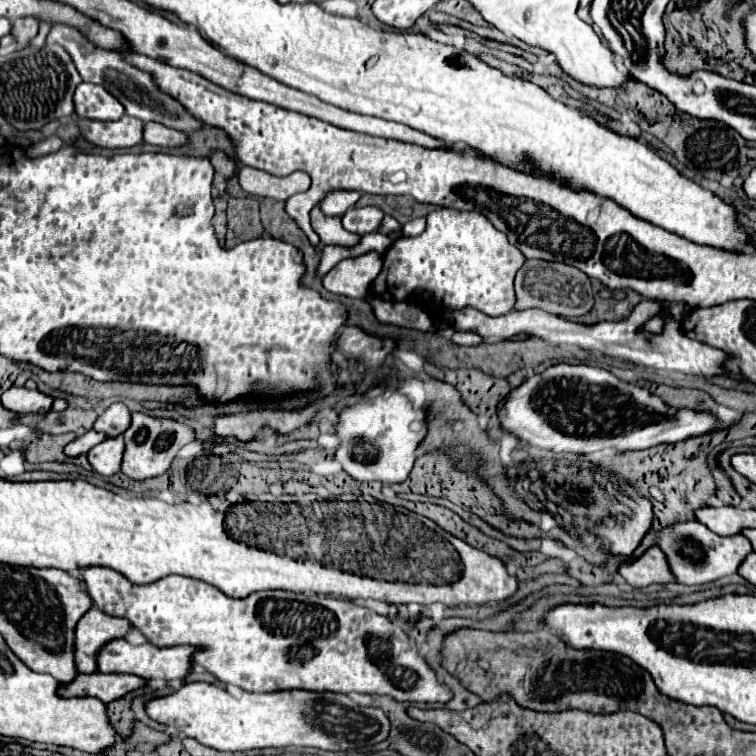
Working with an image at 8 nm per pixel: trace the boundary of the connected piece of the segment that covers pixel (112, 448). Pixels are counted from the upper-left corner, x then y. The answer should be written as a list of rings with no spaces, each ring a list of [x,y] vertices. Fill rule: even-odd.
[[[122,437],[116,439],[104,439],[94,449],[88,451],[88,461],[92,469],[104,477],[112,477],[120,471],[120,459],[122,459],[124,441]]]

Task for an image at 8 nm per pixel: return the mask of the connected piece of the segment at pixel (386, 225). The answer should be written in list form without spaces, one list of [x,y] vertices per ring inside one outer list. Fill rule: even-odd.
[[[384,215],[384,218],[382,220],[382,225],[380,226],[380,229],[378,230],[378,233],[382,234],[389,234],[391,231],[401,231],[402,230],[402,225],[394,219],[390,215]]]

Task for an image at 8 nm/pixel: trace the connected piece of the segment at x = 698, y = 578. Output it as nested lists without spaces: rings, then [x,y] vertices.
[[[700,521],[676,523],[668,529],[664,529],[658,535],[658,547],[664,549],[664,553],[670,561],[670,569],[674,569],[674,577],[678,577],[678,583],[684,583],[684,585],[704,585],[704,583],[712,583],[722,577],[734,575],[738,571],[738,567],[742,565],[742,561],[746,559],[746,555],[750,555],[754,551],[748,537],[744,537],[744,535],[720,537],[720,535],[712,533]]]

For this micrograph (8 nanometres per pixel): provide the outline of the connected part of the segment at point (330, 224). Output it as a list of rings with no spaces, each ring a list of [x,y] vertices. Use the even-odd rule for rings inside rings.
[[[314,207],[310,211],[310,219],[312,219],[312,229],[318,233],[322,245],[340,245],[340,247],[354,247],[360,237],[358,235],[350,235],[342,229],[340,225],[340,217],[326,217],[320,207]]]

